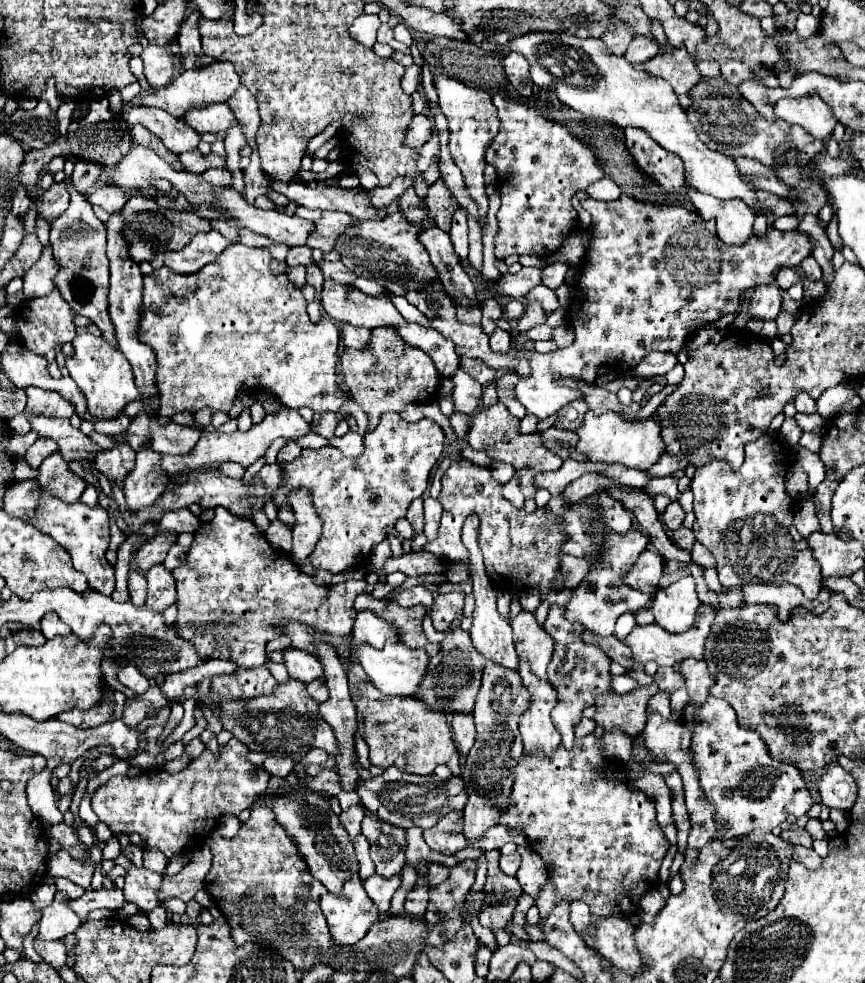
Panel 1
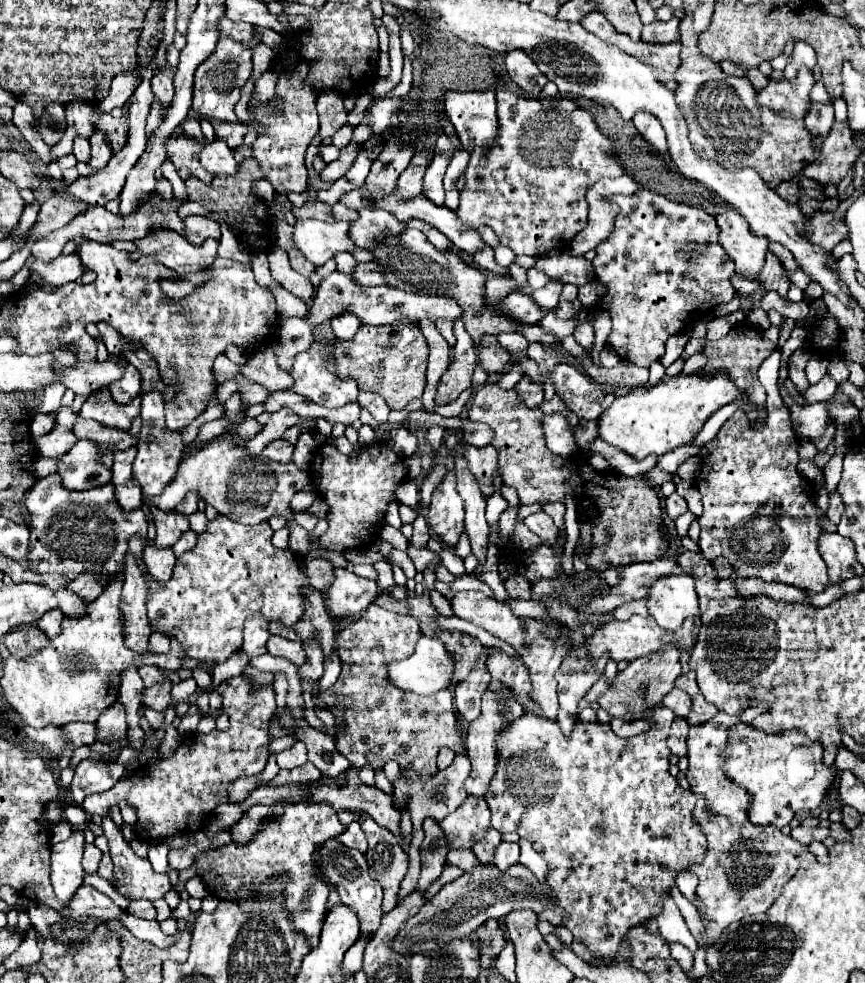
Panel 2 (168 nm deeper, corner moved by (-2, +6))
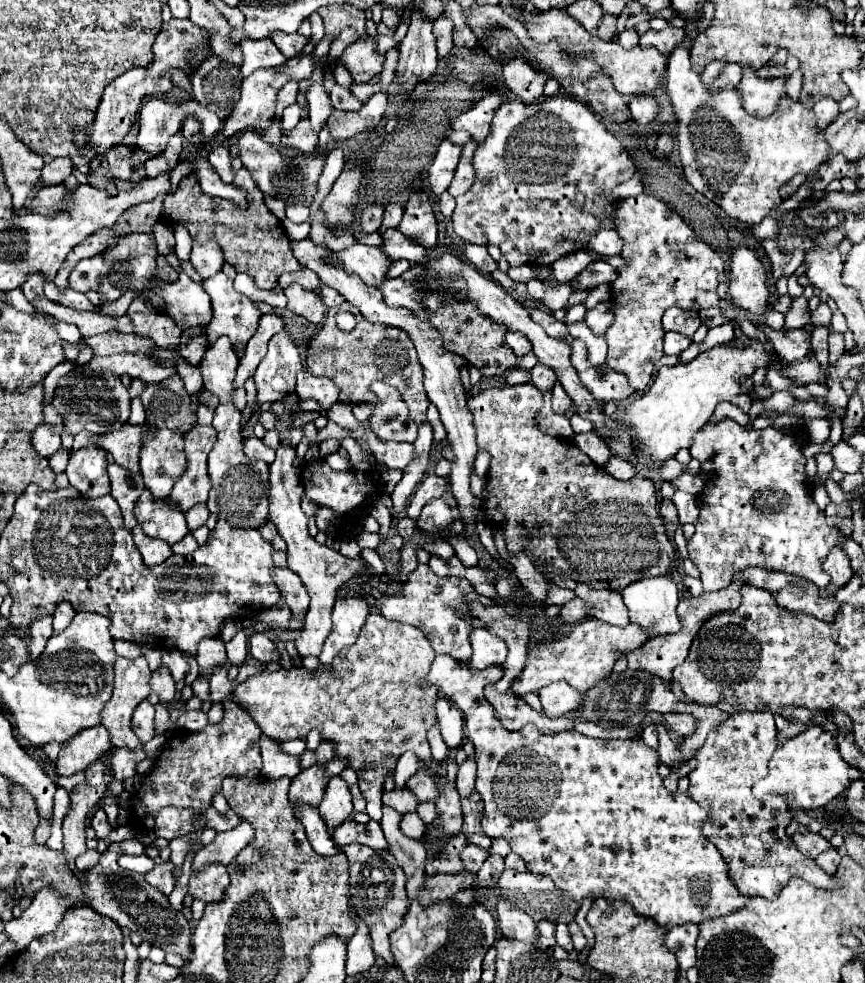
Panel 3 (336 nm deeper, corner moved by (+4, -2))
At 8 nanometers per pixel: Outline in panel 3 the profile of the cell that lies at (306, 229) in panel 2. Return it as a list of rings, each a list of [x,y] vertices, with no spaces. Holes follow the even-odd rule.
[[[359,242],[339,254],[333,254],[333,262],[341,264],[351,274],[357,274],[371,288],[381,288],[383,280],[387,278],[389,266],[393,264],[389,256],[381,252],[381,248],[365,246]]]

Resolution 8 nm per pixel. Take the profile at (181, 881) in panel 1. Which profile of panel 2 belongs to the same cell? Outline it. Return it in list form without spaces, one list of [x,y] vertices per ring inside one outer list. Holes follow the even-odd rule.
[[[109,816],[103,818],[103,830],[105,830],[105,838],[109,840],[109,854],[113,856],[113,864],[115,864],[113,882],[111,882],[113,888],[115,888],[121,896],[125,896],[127,900],[141,900],[141,898],[145,898],[145,900],[155,902],[155,900],[163,898],[165,892],[171,890],[169,876],[155,872],[155,870],[151,868],[149,860],[143,860],[143,858],[135,856],[135,852],[131,850],[131,846],[125,842],[121,830],[115,826],[115,822],[113,822]]]

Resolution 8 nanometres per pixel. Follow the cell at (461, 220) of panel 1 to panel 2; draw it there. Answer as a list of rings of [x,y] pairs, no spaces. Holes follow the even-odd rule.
[[[497,92],[497,118],[499,118],[499,136],[495,138],[495,142],[491,144],[489,152],[473,152],[471,154],[471,160],[469,160],[469,166],[465,170],[465,187],[461,190],[461,204],[457,208],[457,218],[461,220],[463,228],[477,228],[481,224],[487,224],[495,230],[499,242],[503,246],[509,246],[515,254],[527,254],[527,256],[543,256],[543,254],[549,254],[551,250],[567,250],[569,246],[569,236],[571,240],[575,238],[575,234],[587,226],[587,202],[585,202],[585,192],[591,184],[595,184],[599,178],[603,176],[621,176],[623,174],[623,166],[617,162],[615,158],[615,152],[609,148],[611,146],[611,140],[599,132],[597,124],[593,122],[591,114],[583,108],[579,108],[573,100],[567,100],[567,98],[523,98],[523,96],[517,96],[513,92]]]

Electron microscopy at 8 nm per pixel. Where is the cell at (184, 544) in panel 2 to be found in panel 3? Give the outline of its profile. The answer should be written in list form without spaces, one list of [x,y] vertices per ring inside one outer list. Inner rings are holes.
[[[189,532],[181,542],[177,542],[177,544],[173,544],[171,548],[173,548],[173,552],[175,554],[181,554],[181,556],[185,556],[185,554],[191,554],[195,548],[197,548],[199,544],[197,544],[197,540],[193,538],[193,534]]]

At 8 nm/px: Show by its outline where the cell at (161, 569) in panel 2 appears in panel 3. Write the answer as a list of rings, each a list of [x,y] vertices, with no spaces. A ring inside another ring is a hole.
[[[137,526],[133,530],[133,538],[135,538],[135,544],[137,544],[137,550],[141,552],[143,556],[143,562],[147,566],[157,566],[157,564],[163,564],[173,552],[171,552],[171,546],[163,540],[149,540],[149,536],[143,534],[143,530]]]

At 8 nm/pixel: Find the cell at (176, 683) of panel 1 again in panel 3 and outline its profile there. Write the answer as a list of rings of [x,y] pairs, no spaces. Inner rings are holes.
[[[143,700],[137,710],[133,712],[133,720],[131,720],[131,728],[137,734],[137,738],[145,744],[155,736],[155,728],[153,728],[153,714],[155,714],[155,706],[147,700]]]

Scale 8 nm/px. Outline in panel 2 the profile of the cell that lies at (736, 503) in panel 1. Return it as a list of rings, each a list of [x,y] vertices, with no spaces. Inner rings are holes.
[[[775,350],[757,372],[759,382],[767,386],[765,406],[769,416],[763,430],[753,430],[745,414],[733,414],[715,436],[715,450],[711,450],[701,462],[701,472],[695,480],[703,502],[703,514],[697,518],[701,526],[699,548],[709,562],[717,556],[725,556],[739,576],[759,576],[767,582],[785,582],[803,590],[823,592],[829,584],[827,566],[817,550],[817,540],[823,528],[817,520],[811,484],[797,472],[799,438],[791,428],[789,408],[783,404],[779,394],[779,366],[781,352]]]

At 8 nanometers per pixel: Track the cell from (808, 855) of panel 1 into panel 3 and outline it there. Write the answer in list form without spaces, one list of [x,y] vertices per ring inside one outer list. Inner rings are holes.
[[[829,848],[829,850],[825,850],[823,854],[819,854],[819,856],[815,858],[815,862],[821,864],[821,868],[823,868],[827,874],[833,876],[833,874],[837,872],[837,866],[839,866],[839,862],[841,862],[841,856],[839,856],[837,850]]]

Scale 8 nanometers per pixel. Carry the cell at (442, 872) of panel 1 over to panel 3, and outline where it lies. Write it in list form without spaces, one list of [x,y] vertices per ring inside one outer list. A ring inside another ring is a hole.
[[[467,844],[467,848],[465,848],[463,854],[461,854],[461,858],[463,858],[463,862],[465,862],[465,870],[469,870],[469,872],[473,872],[473,874],[479,872],[479,868],[481,868],[481,864],[487,860],[487,856],[489,856],[489,852],[485,852],[483,848],[477,848],[477,846],[473,846],[473,844]]]

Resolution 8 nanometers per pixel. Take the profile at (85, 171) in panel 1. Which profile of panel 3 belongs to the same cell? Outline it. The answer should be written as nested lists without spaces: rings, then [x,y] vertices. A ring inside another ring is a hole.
[[[171,18],[169,22],[163,22],[161,32],[157,34],[153,42],[153,62],[145,70],[131,70],[125,72],[123,76],[115,78],[109,88],[105,88],[95,122],[93,122],[93,144],[99,154],[103,154],[111,146],[119,146],[123,138],[127,136],[129,128],[137,120],[137,112],[141,110],[143,98],[149,96],[161,96],[161,98],[171,98],[173,94],[173,84],[171,84],[171,72],[181,70],[185,74],[193,74],[209,56],[213,56],[211,44],[209,44],[209,32],[191,20],[177,20]]]

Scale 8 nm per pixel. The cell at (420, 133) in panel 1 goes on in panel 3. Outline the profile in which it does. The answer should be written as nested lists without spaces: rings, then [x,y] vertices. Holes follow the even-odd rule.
[[[369,206],[365,210],[361,210],[359,214],[359,222],[365,234],[373,234],[379,230],[381,226],[381,218],[383,218],[383,206]]]

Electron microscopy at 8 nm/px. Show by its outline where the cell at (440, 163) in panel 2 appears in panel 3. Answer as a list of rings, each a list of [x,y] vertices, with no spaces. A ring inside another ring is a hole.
[[[449,140],[441,142],[441,146],[437,150],[437,156],[433,160],[433,166],[429,170],[429,176],[427,176],[433,194],[441,196],[449,188],[449,184],[453,180],[453,172],[457,168],[459,156],[461,156],[461,146],[453,144]]]

